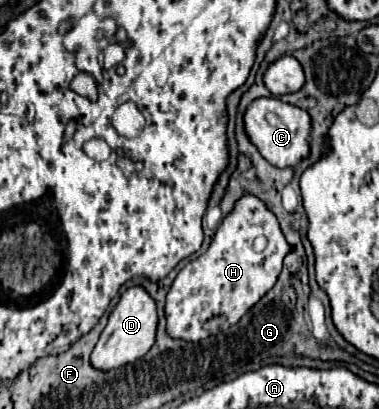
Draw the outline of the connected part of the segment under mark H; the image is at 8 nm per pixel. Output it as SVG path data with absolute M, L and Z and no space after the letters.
M243 194L223 218L207 252L185 264L173 280L165 302L169 336L197 342L237 324L273 288L289 250L275 214L257 196Z

